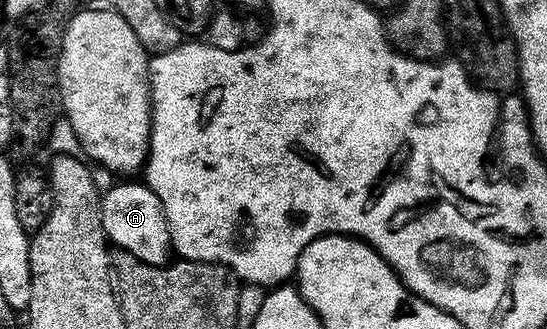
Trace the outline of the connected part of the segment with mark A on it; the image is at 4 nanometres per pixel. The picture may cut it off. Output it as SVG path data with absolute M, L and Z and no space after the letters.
M118 181L115 187L105 188L100 199L102 208L102 228L107 240L117 250L132 253L140 261L148 265L161 267L172 255L170 242L170 226L162 208L162 202L156 193L145 182L130 183L134 181Z

